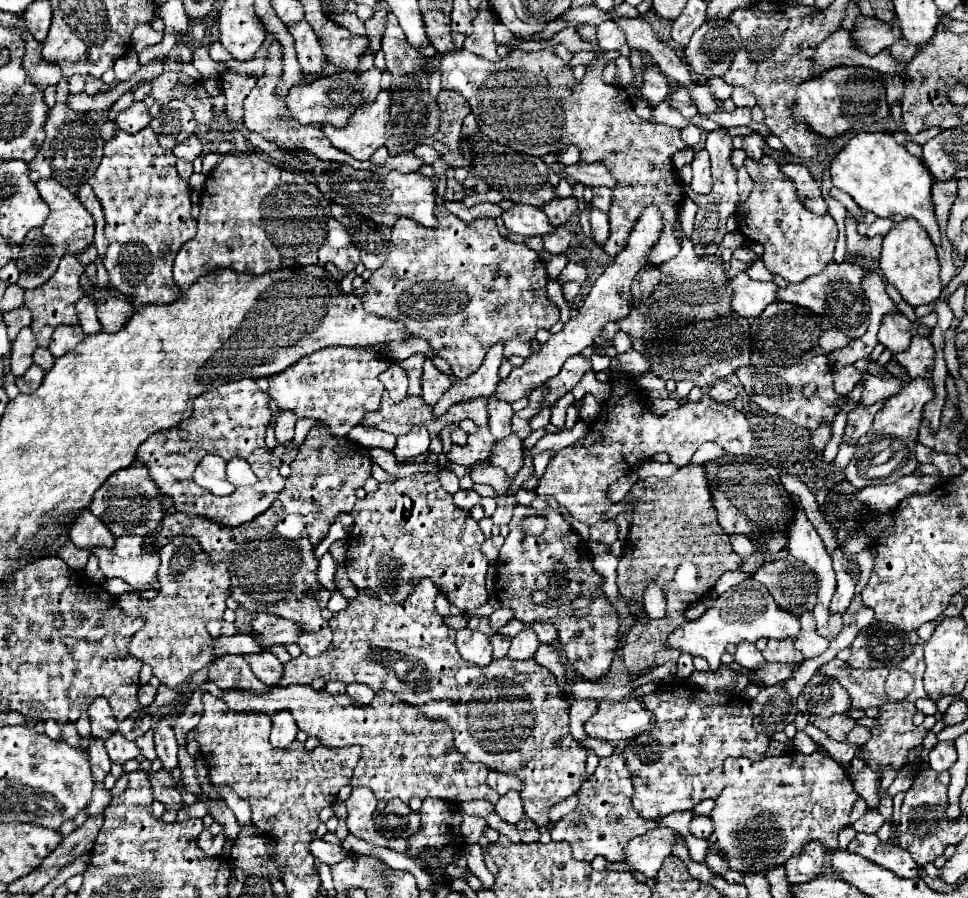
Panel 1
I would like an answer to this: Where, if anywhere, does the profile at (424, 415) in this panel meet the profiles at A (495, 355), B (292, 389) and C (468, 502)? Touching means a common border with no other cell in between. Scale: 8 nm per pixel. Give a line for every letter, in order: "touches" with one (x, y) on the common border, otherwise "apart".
A: touches (446, 412)
B: touches (372, 410)
C: apart

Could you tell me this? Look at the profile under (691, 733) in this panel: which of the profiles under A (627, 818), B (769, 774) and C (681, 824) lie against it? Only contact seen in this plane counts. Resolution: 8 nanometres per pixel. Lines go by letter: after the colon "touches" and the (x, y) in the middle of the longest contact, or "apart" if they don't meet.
A: touches (633, 789)
B: touches (735, 757)
C: touches (672, 812)

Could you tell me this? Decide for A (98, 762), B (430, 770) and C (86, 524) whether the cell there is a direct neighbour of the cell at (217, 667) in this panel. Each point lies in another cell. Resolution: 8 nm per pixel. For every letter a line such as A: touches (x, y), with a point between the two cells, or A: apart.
A: apart
B: touches (247, 691)
C: apart

